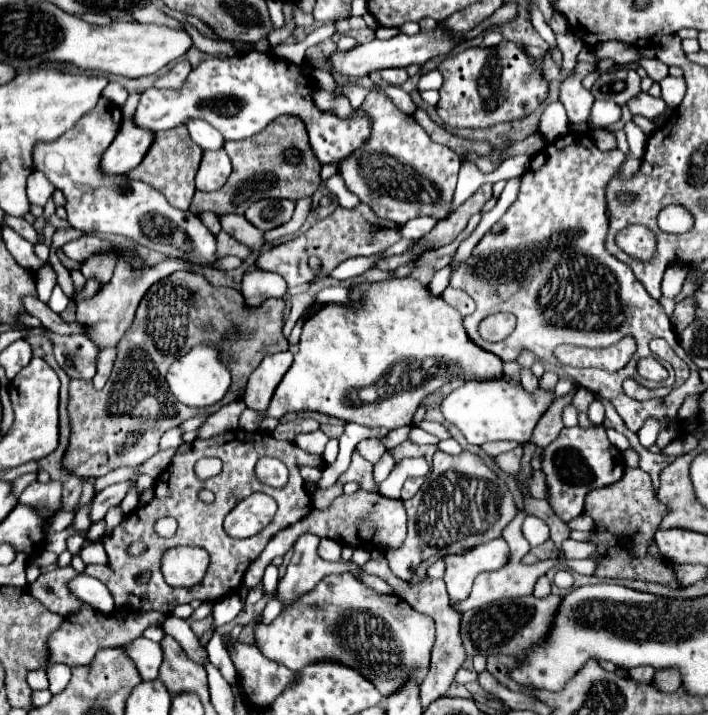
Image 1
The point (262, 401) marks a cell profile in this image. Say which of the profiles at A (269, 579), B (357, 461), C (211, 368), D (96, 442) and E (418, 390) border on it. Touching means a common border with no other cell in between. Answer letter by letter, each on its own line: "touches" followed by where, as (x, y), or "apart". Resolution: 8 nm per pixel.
A: apart
B: apart
C: apart
D: touches (258, 366)
E: touches (274, 391)

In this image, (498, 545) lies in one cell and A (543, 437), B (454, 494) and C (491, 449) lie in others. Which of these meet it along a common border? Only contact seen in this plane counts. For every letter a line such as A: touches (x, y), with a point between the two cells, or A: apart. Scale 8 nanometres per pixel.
A: apart
B: touches (486, 542)
C: apart

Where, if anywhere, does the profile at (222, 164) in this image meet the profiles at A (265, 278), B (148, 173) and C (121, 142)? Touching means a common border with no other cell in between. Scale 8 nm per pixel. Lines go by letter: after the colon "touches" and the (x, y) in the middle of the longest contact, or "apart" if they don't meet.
A: apart
B: touches (198, 170)
C: apart

